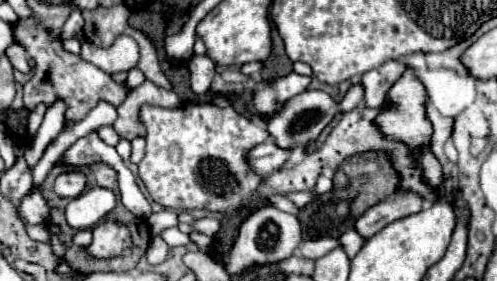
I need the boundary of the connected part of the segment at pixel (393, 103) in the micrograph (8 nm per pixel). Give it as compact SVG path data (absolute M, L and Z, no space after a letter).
M411 67L405 69L405 73L397 79L397 83L389 89L385 105L387 109L381 109L381 113L373 119L373 123L379 127L379 131L393 141L401 141L405 143L417 157L417 163L421 167L423 173L423 181L429 183L437 193L443 187L443 167L437 161L437 157L431 153L431 135L433 135L433 125L427 119L427 89L423 85L423 81L419 79L419 75L415 75L415 71Z

